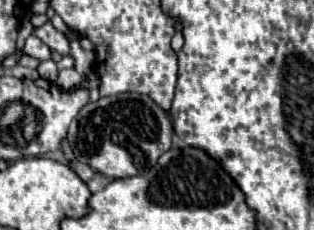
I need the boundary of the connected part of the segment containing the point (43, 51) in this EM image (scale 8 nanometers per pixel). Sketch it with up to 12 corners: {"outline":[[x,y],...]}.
{"outline":[[37,35],[27,37],[23,53],[41,61],[51,57]]}

